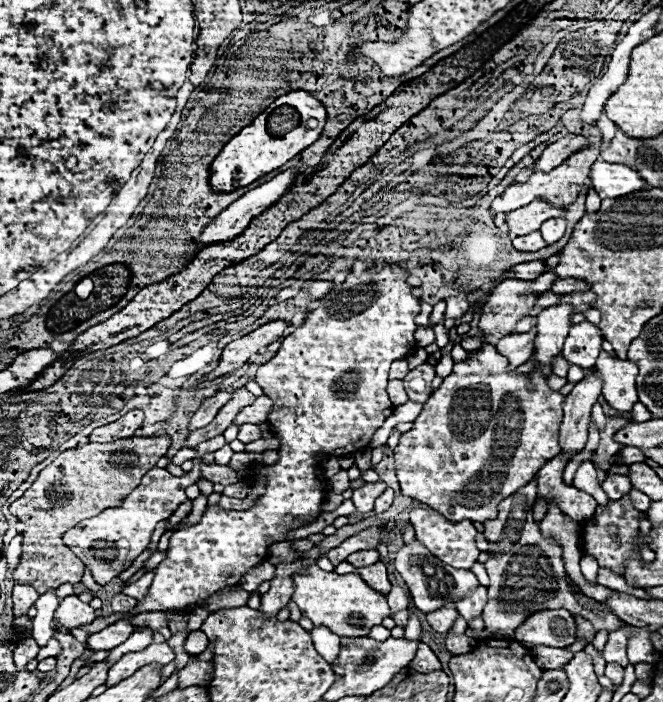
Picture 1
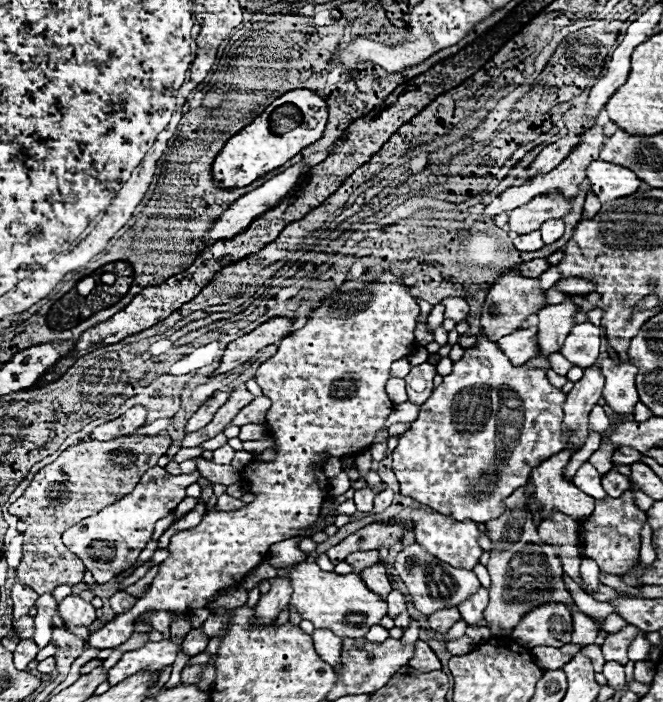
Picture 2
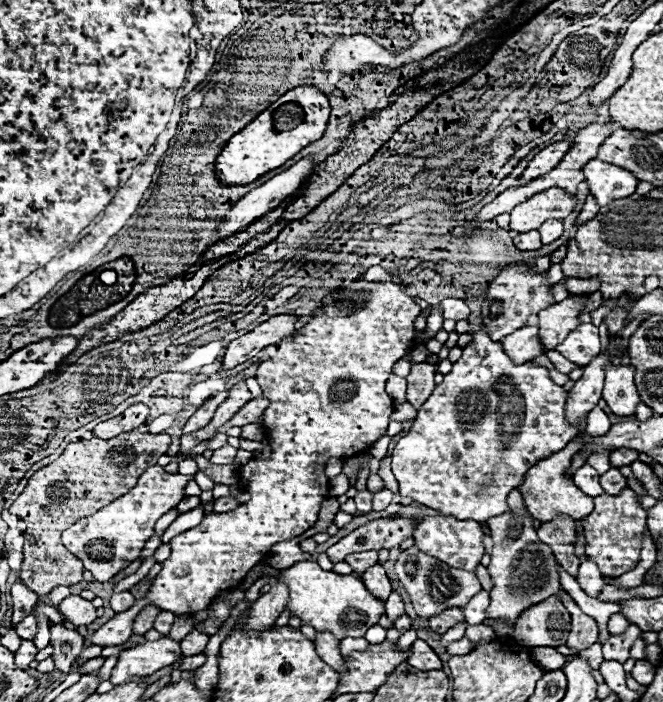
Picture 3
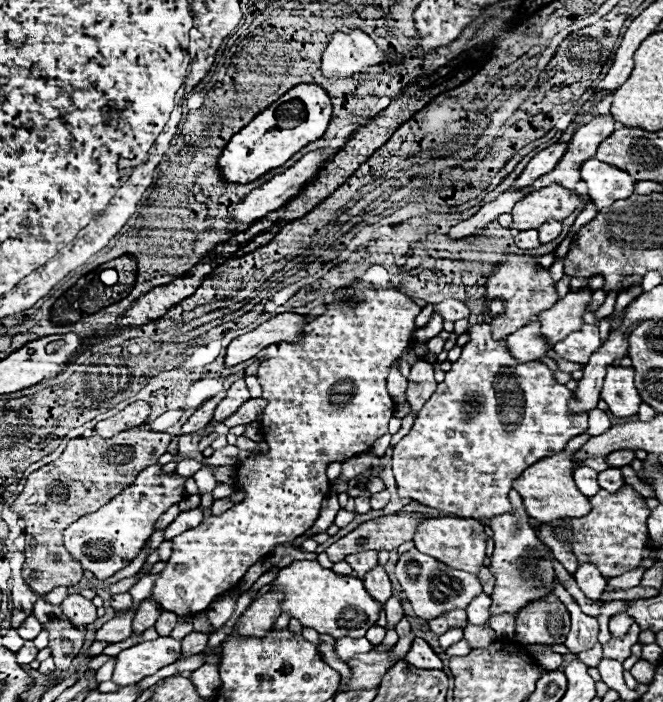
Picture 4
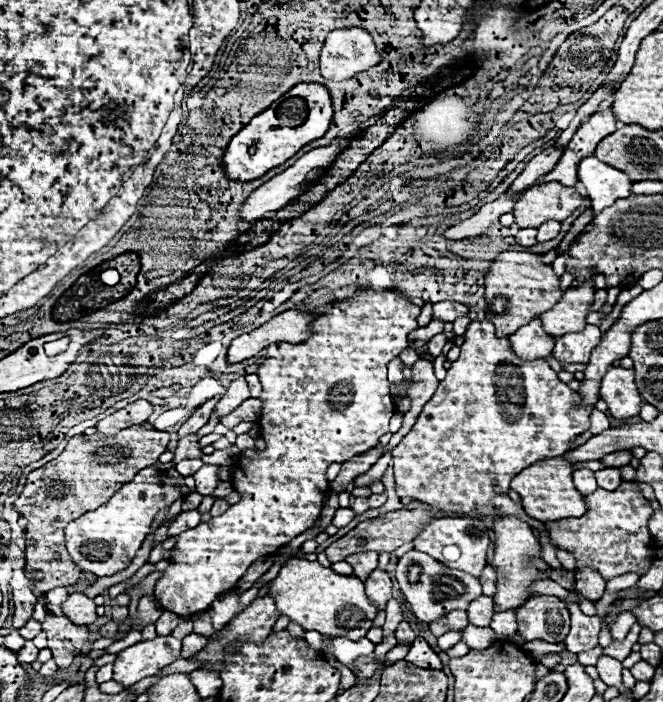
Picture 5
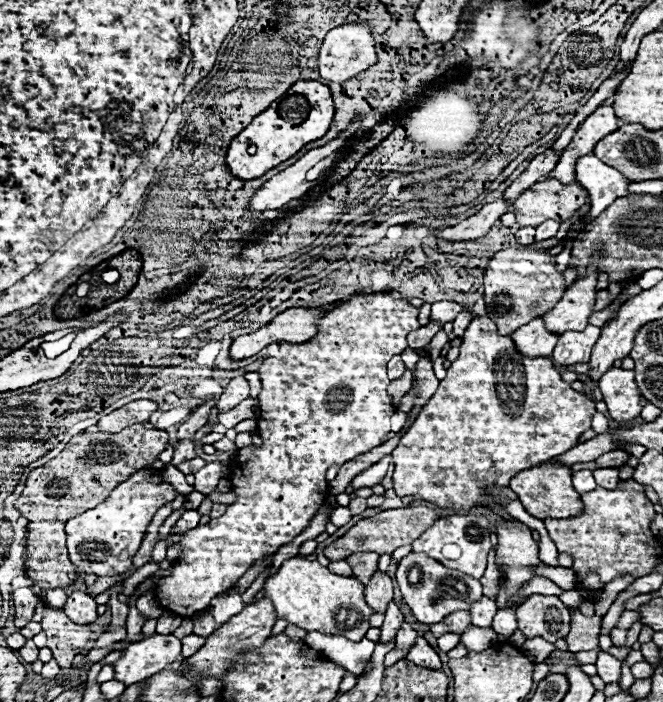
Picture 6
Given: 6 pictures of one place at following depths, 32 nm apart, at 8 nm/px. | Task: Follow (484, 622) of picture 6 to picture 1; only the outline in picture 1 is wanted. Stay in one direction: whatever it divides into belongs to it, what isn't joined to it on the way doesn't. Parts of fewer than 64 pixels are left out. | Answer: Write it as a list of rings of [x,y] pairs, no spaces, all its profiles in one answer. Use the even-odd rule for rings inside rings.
[[[478,586],[474,592],[466,594],[466,598],[462,598],[460,602],[456,602],[456,608],[458,608],[460,616],[466,622],[472,622],[474,618],[480,618],[482,616],[482,610],[484,610],[486,602],[488,602],[486,588],[484,586]]]

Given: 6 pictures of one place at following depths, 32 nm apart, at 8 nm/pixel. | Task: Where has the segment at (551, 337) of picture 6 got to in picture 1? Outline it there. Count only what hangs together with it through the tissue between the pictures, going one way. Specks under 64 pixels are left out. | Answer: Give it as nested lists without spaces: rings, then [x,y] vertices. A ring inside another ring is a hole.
[[[536,328],[522,334],[508,334],[506,338],[498,340],[496,348],[502,356],[508,358],[510,368],[518,368],[534,356],[534,338],[536,338]]]

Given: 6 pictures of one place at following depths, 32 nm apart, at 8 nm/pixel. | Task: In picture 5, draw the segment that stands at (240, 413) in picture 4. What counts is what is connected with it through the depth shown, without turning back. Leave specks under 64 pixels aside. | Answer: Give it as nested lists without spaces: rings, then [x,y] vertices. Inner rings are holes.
[[[248,398],[236,410],[232,410],[226,416],[222,416],[220,422],[226,428],[234,428],[238,422],[256,422],[260,418],[260,410],[262,410],[262,402],[258,398]]]

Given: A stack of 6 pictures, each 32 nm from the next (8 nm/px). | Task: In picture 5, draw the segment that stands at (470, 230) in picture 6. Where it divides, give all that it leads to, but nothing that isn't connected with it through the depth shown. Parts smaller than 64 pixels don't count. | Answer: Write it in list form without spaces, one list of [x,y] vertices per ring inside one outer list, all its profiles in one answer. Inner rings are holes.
[[[502,194],[498,200],[484,204],[474,216],[470,216],[468,220],[450,226],[442,236],[448,240],[466,240],[466,238],[478,238],[482,234],[486,234],[486,230],[506,212],[512,212],[512,204],[516,202],[516,198]]]

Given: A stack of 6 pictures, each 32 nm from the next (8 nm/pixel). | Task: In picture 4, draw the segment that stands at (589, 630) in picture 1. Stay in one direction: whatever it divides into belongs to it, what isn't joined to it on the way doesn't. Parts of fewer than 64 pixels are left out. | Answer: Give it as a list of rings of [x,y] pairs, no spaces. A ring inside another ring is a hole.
[[[562,584],[552,586],[552,594],[558,596],[568,606],[568,610],[572,614],[572,630],[564,642],[566,648],[572,654],[578,654],[582,650],[590,650],[598,642],[598,620],[584,616],[580,612],[580,606],[572,600],[572,596],[566,592],[566,588]]]

